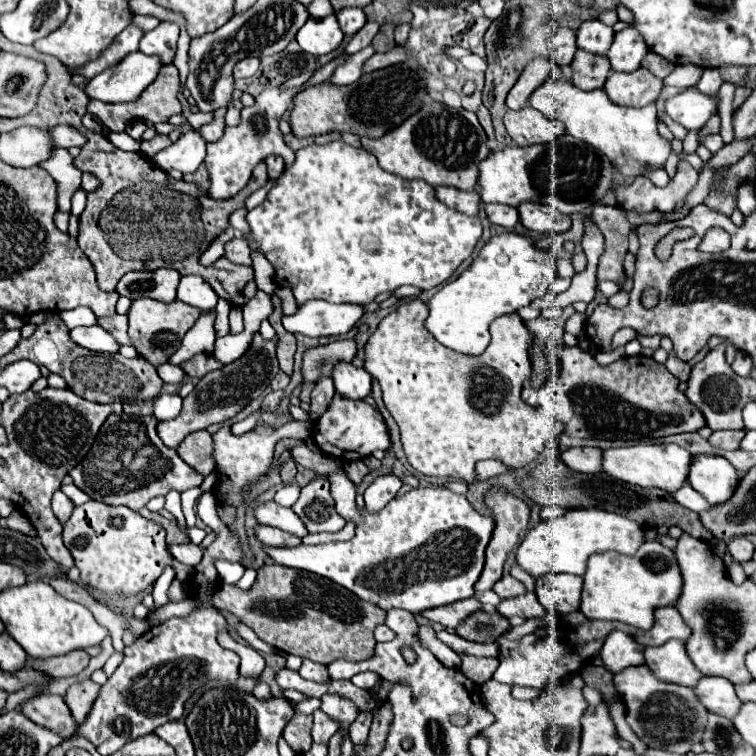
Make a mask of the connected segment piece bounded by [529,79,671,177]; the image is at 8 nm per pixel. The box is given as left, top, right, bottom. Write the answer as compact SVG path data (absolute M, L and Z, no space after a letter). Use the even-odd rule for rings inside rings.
M549 79L545 81L529 99L533 109L539 109L549 119L561 121L569 135L575 139L593 145L595 149L603 151L615 165L621 175L639 177L649 169L663 167L669 153L671 143L665 141L657 133L657 113L655 105L647 107L621 107L611 103L603 89L595 91L581 91L571 81L565 79Z

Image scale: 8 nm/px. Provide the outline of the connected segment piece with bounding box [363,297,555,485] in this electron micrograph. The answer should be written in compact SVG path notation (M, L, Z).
M411 299L399 309L389 313L369 337L365 345L363 367L379 381L385 407L401 429L401 441L405 455L415 471L427 477L453 477L463 479L467 485L477 483L475 463L481 459L501 459L513 469L519 469L539 457L555 433L545 431L541 425L541 413L525 405L521 389L527 379L533 377L531 341L533 333L525 321L517 315L503 315L491 323L491 343L481 355L459 355L449 347L443 347L427 329L427 303Z

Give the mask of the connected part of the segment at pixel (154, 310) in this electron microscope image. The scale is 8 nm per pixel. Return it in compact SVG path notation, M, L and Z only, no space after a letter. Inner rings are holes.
M137 299L131 303L129 309L129 339L139 353L139 357L147 359L153 367L159 367L163 363L169 363L169 357L179 349L183 335L193 327L193 323L199 319L203 311L197 307L191 307L183 301L173 303L161 303L155 299Z

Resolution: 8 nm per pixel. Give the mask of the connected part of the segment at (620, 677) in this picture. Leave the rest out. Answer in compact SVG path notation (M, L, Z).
M647 665L623 669L621 673L613 675L613 683L621 701L625 703L625 719L629 727L647 747L687 755L693 743L701 743L709 711L703 707L703 703L699 703L693 689L657 679Z

